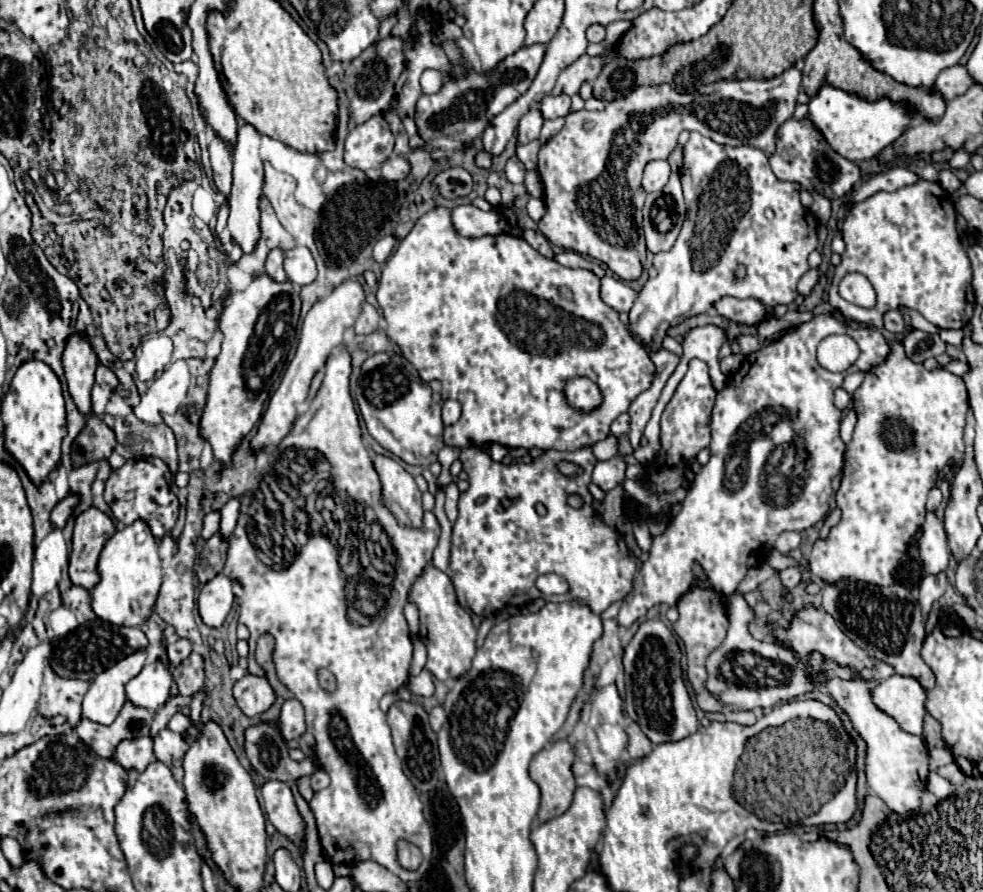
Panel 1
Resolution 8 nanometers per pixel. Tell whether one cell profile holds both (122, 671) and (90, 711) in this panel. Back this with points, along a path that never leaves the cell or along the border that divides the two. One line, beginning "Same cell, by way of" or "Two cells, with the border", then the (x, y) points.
Same cell, by way of (94, 710)

